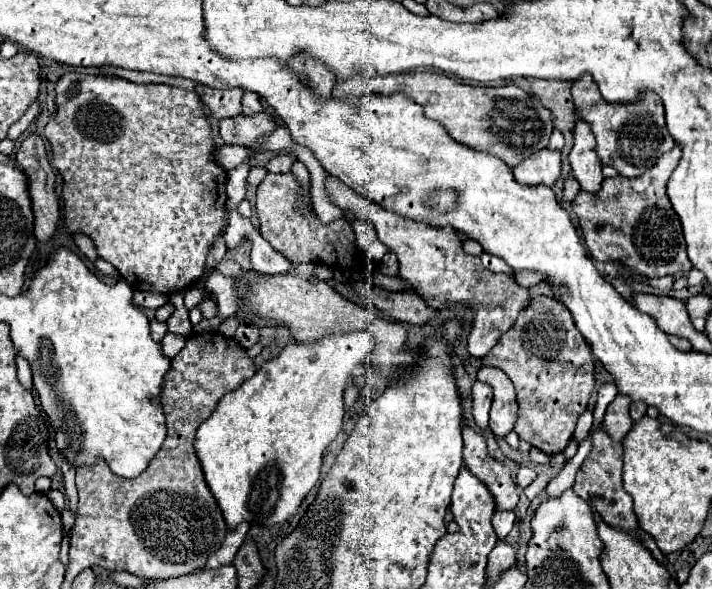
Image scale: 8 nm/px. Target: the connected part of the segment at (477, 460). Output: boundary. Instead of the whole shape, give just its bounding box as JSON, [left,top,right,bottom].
[462,417,518,511]

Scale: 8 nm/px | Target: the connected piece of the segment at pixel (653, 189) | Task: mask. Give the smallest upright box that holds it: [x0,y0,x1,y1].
[572,145,692,277]

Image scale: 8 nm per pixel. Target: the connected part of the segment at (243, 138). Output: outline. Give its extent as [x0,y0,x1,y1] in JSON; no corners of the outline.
[220,111,276,147]

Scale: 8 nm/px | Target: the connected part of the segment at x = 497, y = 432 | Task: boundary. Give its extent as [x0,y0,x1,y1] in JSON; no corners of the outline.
[478,367,518,439]

